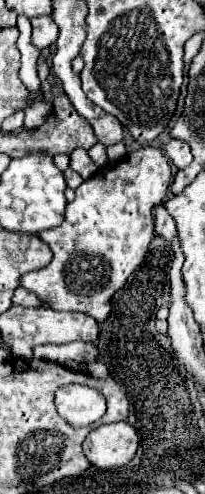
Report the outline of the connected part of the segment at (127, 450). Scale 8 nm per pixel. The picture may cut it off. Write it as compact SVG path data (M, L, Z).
M112 422L92 430L84 442L84 454L92 466L110 470L128 464L140 446L138 432L128 422Z

